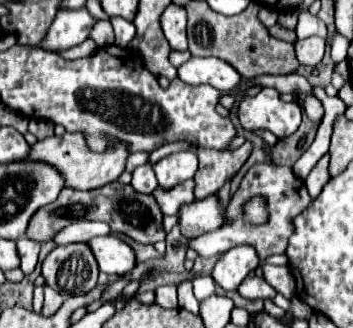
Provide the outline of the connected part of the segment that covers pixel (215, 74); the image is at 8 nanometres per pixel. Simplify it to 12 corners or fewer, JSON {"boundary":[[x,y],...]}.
{"boundary":[[191,57],[179,67],[189,85],[229,91],[241,75],[225,61]]}

